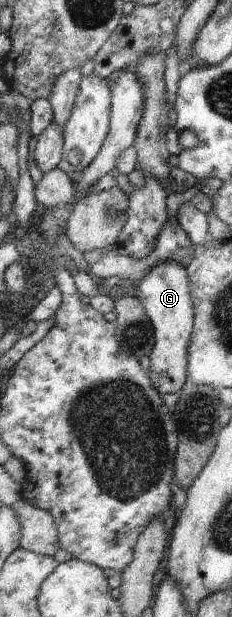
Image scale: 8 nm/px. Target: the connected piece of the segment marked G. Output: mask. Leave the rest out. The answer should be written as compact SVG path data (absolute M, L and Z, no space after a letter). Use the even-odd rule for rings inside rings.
M161 262L149 274L138 280L133 296L139 300L154 329L155 348L148 356L151 370L147 374L153 388L161 394L175 394L187 382L187 348L194 324L191 282L185 266L177 262Z

